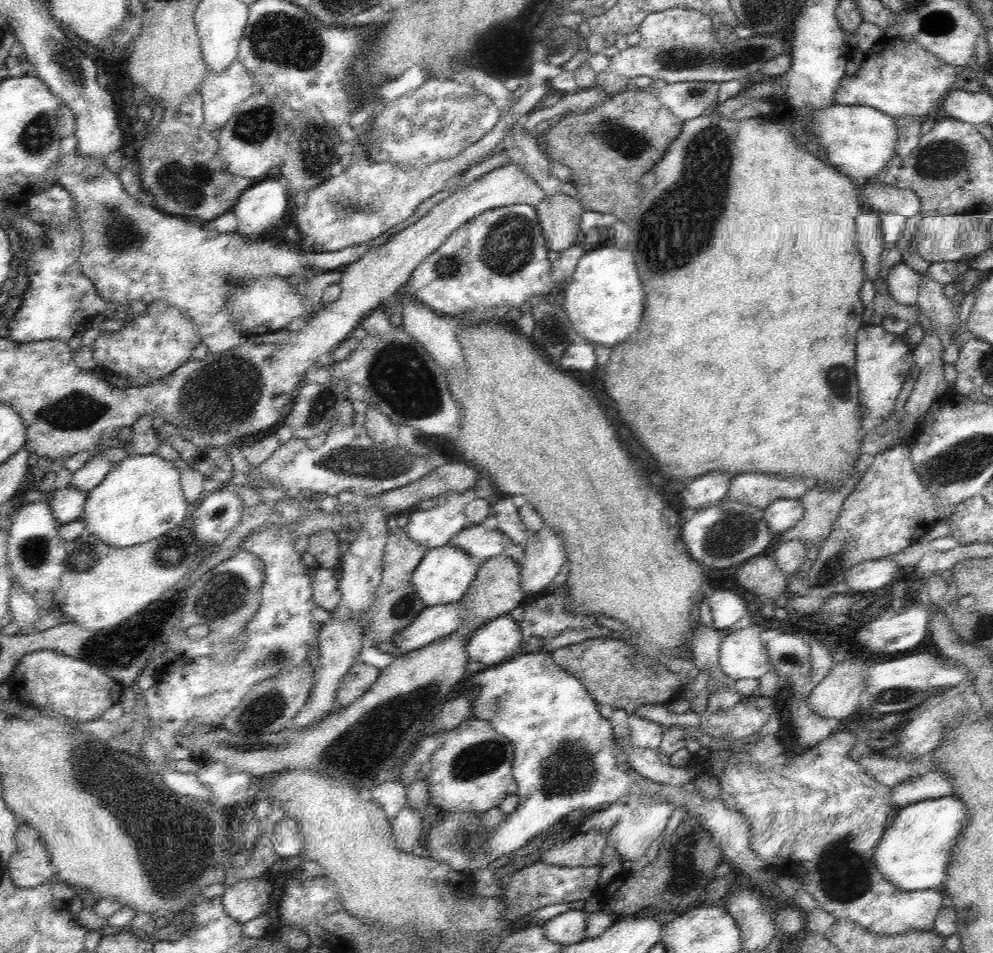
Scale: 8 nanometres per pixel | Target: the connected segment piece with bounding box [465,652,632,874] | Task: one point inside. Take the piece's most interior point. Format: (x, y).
(565, 759)

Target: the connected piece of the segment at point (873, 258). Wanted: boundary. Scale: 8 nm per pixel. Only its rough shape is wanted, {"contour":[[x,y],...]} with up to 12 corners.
{"contour":[[860,213],[855,227],[865,276],[883,274],[879,213]]}

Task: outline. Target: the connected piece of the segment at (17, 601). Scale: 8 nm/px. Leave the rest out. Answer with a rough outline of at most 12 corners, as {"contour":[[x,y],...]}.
{"contour":[[13,576],[9,596],[19,634],[34,632],[38,605]]}

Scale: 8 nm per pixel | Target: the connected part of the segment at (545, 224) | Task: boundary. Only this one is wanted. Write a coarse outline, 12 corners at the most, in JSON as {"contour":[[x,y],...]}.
{"contour":[[558,192],[535,207],[548,250],[581,241],[586,211]]}

